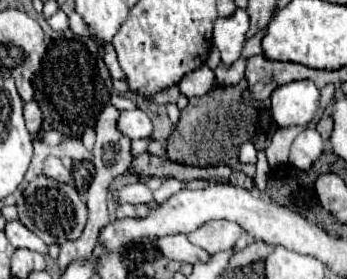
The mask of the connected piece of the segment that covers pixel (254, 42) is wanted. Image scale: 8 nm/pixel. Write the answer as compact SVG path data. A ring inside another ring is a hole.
M259 29L247 43L245 43L245 47L243 47L243 57L253 57L253 55L259 55L259 53L263 53L263 49L261 49L261 39L265 37L265 29Z

